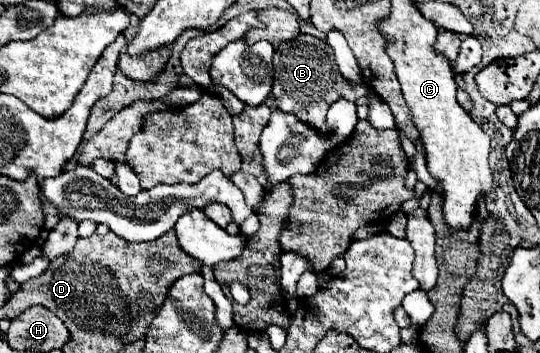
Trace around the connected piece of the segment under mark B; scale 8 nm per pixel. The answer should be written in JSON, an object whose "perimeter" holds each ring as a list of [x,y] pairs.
{"perimeter":[[[297,35],[295,39],[281,43],[275,49],[273,65],[275,65],[275,77],[273,77],[273,89],[271,89],[273,105],[283,113],[295,113],[299,121],[315,127],[321,135],[331,133],[331,129],[325,123],[325,115],[331,103],[339,99],[355,101],[357,97],[363,97],[369,93],[369,87],[365,87],[363,83],[357,85],[347,81],[337,69],[333,49],[325,41],[311,35]]]}

